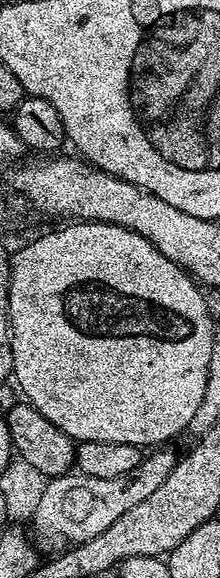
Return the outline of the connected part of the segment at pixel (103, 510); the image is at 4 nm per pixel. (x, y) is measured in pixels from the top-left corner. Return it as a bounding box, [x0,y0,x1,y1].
[31,448,178,552]

